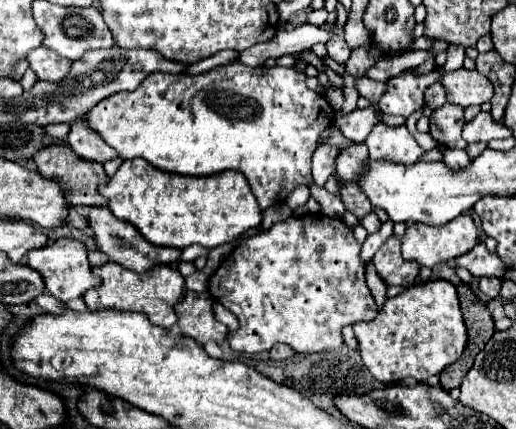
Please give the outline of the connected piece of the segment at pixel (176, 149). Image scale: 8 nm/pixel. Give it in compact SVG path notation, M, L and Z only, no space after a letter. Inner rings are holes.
M232 62L228 66L220 66L220 68L214 68L206 74L200 74L200 76L172 76L172 74L154 74L150 78L146 78L134 92L118 92L102 102L98 102L98 108L94 108L92 112L86 114L86 120L92 124L92 128L96 132L100 132L100 136L126 160L126 158L144 158L148 160L152 166L160 168L160 170L166 170L166 172L178 172L178 174L188 174L188 176L208 176L208 174L216 174L216 172L222 172L222 170L238 170L242 174L246 174L246 180L252 188L252 194L256 196L260 208L270 208L274 204L280 204L288 198L288 194L304 184L304 186L310 186L312 184L312 154L314 150L318 148L318 140L322 136L322 132L326 128L332 126L332 120L334 120L334 110L332 106L328 104L326 96L324 94L316 94L314 90L310 90L306 86L306 72L300 70L300 68L284 68L284 66L276 66L276 68L268 68L268 66L262 66L262 68L248 68L240 62Z

